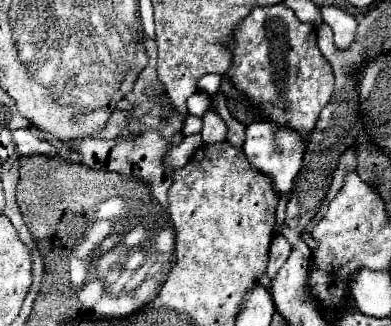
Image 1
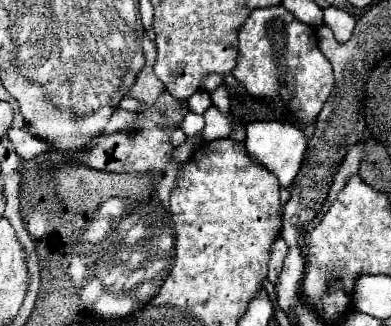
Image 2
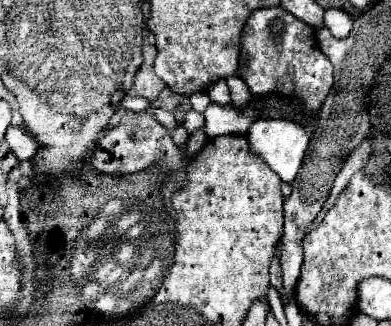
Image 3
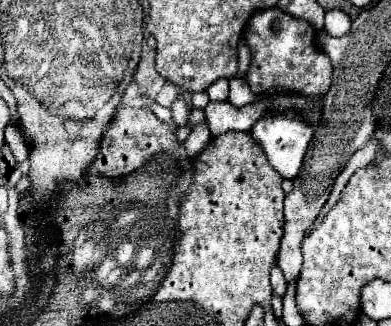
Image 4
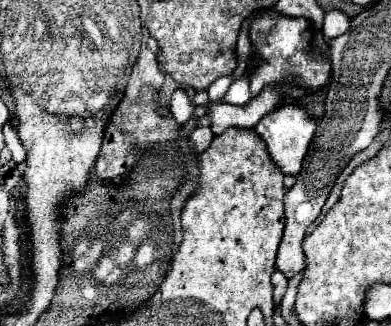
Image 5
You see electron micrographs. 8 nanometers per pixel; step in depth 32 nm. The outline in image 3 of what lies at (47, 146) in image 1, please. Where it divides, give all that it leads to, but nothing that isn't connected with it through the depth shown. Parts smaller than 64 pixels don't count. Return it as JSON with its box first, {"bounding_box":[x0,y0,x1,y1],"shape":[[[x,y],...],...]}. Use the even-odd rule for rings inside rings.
{"bounding_box":[6,126,38,160],"shape":[[[10,126],[6,130],[6,142],[10,144],[10,150],[18,160],[30,160],[36,154],[34,146],[38,144],[32,140],[32,136],[28,136],[28,132],[24,132],[24,128]]]}

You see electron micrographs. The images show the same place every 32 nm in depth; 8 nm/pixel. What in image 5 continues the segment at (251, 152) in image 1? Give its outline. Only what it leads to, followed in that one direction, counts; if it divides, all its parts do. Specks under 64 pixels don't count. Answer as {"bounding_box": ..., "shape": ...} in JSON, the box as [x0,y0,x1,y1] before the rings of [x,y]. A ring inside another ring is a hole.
{"bounding_box":[254,104,316,174],"shape":[[[286,104],[280,106],[276,112],[270,112],[268,116],[264,116],[256,128],[254,128],[266,142],[268,152],[272,156],[272,160],[282,168],[284,174],[298,174],[302,168],[302,160],[308,152],[310,140],[314,136],[316,130],[316,120],[306,112],[304,106],[300,104]]]}

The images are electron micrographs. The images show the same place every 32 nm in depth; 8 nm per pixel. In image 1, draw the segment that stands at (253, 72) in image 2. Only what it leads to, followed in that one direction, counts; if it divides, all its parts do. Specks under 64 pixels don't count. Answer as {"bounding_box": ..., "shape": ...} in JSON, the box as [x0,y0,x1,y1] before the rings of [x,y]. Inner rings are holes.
{"bounding_box":[228,4,334,136],"shape":[[[284,4],[258,6],[234,30],[234,44],[230,44],[230,48],[234,64],[228,76],[234,86],[246,94],[250,102],[260,106],[262,116],[306,136],[316,126],[320,110],[334,92],[332,66],[318,50],[316,28],[300,22]]]}

